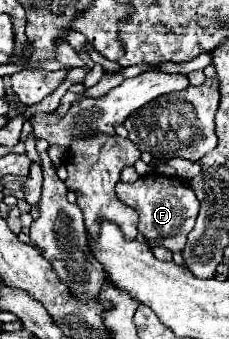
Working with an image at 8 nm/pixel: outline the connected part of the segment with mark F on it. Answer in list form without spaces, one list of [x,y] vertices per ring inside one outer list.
[[[148,175],[140,177],[136,183],[116,183],[116,195],[130,207],[134,207],[140,215],[138,231],[146,239],[154,239],[160,247],[168,251],[182,251],[186,245],[186,237],[196,223],[196,215],[200,211],[200,201],[196,199],[194,191],[188,189],[188,183],[178,177],[164,177],[164,175]]]

